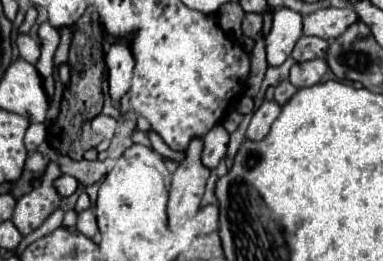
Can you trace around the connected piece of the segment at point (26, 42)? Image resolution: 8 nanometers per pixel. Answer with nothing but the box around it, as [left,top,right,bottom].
[17,35,39,63]

